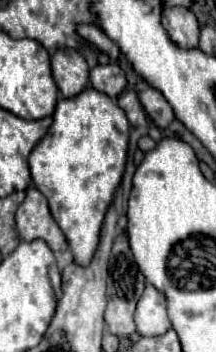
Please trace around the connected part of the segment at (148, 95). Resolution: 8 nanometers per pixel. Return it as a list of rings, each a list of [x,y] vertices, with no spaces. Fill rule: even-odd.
[[[148,87],[148,89],[140,91],[140,93],[138,93],[138,99],[140,99],[142,107],[146,109],[148,117],[152,119],[152,123],[154,123],[158,129],[166,129],[166,127],[174,121],[172,107],[170,107],[168,101],[162,97],[162,93],[158,93],[156,89]]]

